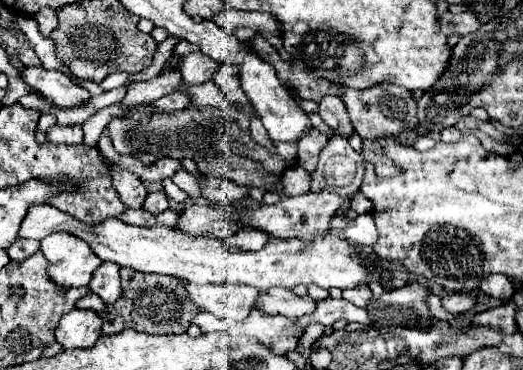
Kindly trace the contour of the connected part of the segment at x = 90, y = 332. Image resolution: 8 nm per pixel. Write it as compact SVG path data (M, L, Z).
M73 308L67 312L57 330L57 342L69 348L89 348L101 336L101 316L95 310L81 310Z

